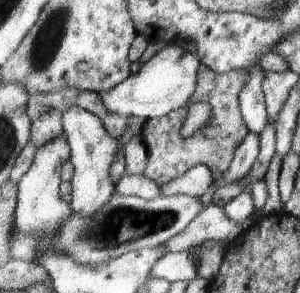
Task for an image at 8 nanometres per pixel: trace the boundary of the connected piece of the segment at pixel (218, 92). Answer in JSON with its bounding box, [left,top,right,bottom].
[141,64,250,187]

